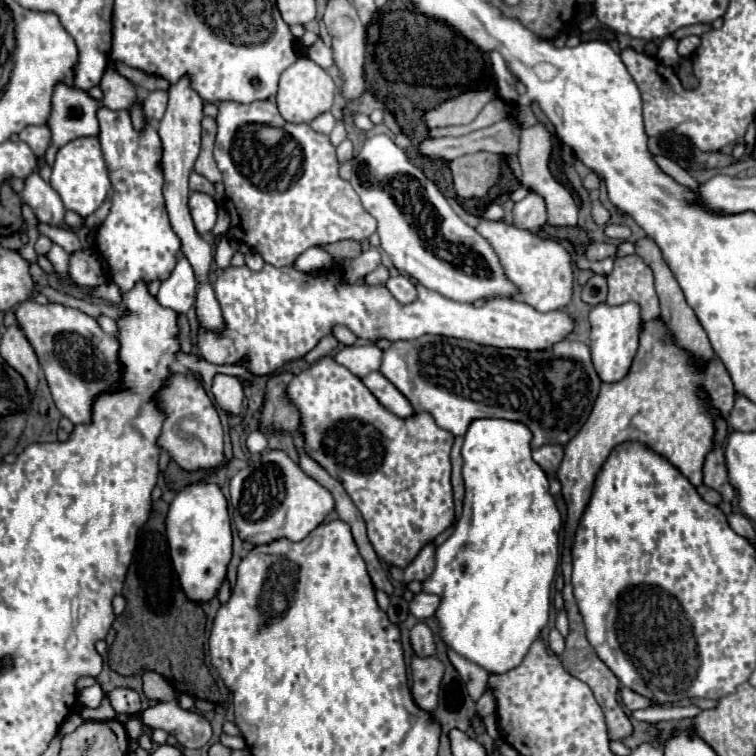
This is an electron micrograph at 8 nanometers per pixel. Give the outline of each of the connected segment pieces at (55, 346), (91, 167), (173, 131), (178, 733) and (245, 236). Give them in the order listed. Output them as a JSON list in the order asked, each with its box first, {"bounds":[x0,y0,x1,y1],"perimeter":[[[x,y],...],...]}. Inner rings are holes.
[{"bounds":[17,300,123,424],"perimeter":[[[25,300],[17,308],[17,322],[37,352],[59,412],[73,424],[91,424],[97,396],[121,390],[123,366],[119,364],[119,338],[105,334],[99,322],[85,312],[51,302],[41,306],[35,300]]]},{"bounds":[49,138,111,218],"perimeter":[[[77,138],[61,146],[53,162],[53,174],[49,178],[49,184],[61,196],[63,206],[67,210],[77,212],[81,218],[87,218],[89,214],[93,214],[103,204],[111,188],[99,140],[97,138]]]},{"bounds":[157,80,221,330],"perimeter":[[[179,80],[175,86],[171,86],[169,90],[169,106],[165,116],[161,118],[161,122],[157,124],[157,132],[163,140],[163,172],[165,172],[165,188],[163,188],[163,196],[165,196],[165,204],[167,204],[167,212],[169,212],[169,220],[173,224],[173,230],[177,232],[177,236],[183,242],[183,256],[189,260],[189,264],[195,270],[195,276],[199,278],[199,290],[197,290],[197,320],[199,324],[205,324],[205,328],[213,328],[213,330],[221,330],[221,308],[217,304],[213,286],[209,282],[209,268],[213,262],[213,248],[211,244],[207,244],[195,230],[191,214],[189,214],[189,206],[187,206],[187,198],[189,198],[189,174],[193,172],[193,164],[199,156],[199,146],[201,146],[201,120],[203,120],[203,100],[197,96],[197,92],[193,92],[193,88],[189,88],[189,80]]]},{"bounds":[143,698,211,748],"perimeter":[[[177,698],[171,702],[159,702],[143,712],[143,722],[151,728],[161,728],[177,738],[185,748],[201,748],[211,740],[211,724],[199,712],[183,710]]]},{"bounds":[215,100,377,266],"perimeter":[[[269,100],[251,102],[251,104],[221,102],[217,126],[219,130],[215,140],[215,162],[223,174],[225,208],[231,216],[231,226],[225,232],[225,236],[237,242],[245,242],[267,264],[289,266],[311,246],[325,246],[347,238],[359,242],[369,238],[377,230],[377,220],[361,206],[361,200],[357,192],[351,188],[351,184],[339,176],[335,146],[331,144],[327,134],[315,132],[309,124],[285,122],[277,106]],[[265,126],[281,128],[283,130],[281,140],[277,134],[275,140],[263,140],[259,132]]]}]

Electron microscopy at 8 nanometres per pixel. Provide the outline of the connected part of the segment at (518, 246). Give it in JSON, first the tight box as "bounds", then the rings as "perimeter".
{"bounds":[475,218,573,312],"perimeter":[[[483,218],[479,220],[475,230],[493,246],[505,276],[517,286],[517,292],[511,296],[511,300],[525,302],[533,306],[537,312],[561,310],[563,306],[569,304],[571,290],[573,290],[571,256],[557,240],[545,240],[537,234],[513,228],[513,224],[491,222]]]}

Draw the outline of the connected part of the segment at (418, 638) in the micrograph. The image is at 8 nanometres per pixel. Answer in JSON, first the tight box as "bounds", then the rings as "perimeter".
{"bounds":[411,622,435,656],"perimeter":[[[417,622],[411,630],[411,646],[419,656],[435,656],[435,642],[433,634],[427,628],[427,624]]]}

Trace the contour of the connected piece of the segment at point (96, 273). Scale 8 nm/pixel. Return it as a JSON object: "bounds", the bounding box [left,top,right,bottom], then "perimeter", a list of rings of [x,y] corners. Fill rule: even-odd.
{"bounds":[69,250,107,286],"perimeter":[[[91,250],[73,252],[69,256],[69,276],[79,286],[99,286],[99,284],[107,282],[105,264]]]}

